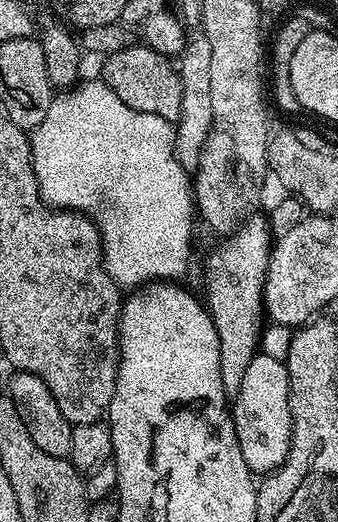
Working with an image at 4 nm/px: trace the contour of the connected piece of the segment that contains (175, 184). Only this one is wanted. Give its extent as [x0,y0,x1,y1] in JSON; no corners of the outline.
[30,80,194,292]

